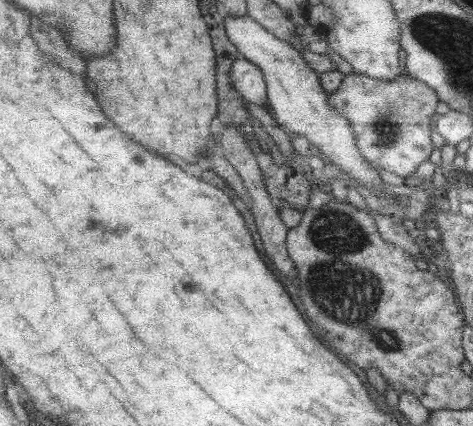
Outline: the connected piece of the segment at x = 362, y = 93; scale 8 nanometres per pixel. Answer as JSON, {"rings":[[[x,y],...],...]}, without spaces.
{"rings":[[[358,73],[343,75],[336,90],[327,93],[327,103],[337,110],[351,126],[358,152],[371,164],[410,179],[412,172],[428,160],[432,152],[430,117],[439,98],[436,92],[410,75],[398,75],[390,80],[376,80]]]}

